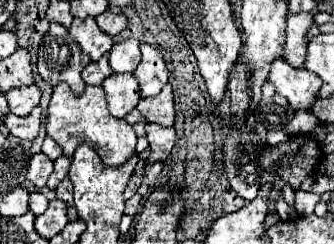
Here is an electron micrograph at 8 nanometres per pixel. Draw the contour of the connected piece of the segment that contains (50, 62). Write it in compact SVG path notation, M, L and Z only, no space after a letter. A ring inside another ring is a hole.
M52 23L46 31L40 51L38 51L38 73L40 77L56 87L58 83L68 83L76 97L82 95L86 83L80 73L90 63L90 57L72 41L66 27Z

